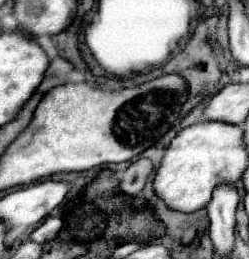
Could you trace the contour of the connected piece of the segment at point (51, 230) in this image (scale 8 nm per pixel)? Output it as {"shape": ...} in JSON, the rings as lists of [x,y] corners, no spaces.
{"shape":[[[48,217],[48,219],[44,219],[44,223],[30,235],[30,239],[32,239],[32,241],[38,241],[38,243],[52,241],[52,239],[58,235],[60,227],[62,227],[62,219],[60,219],[60,217]]]}

